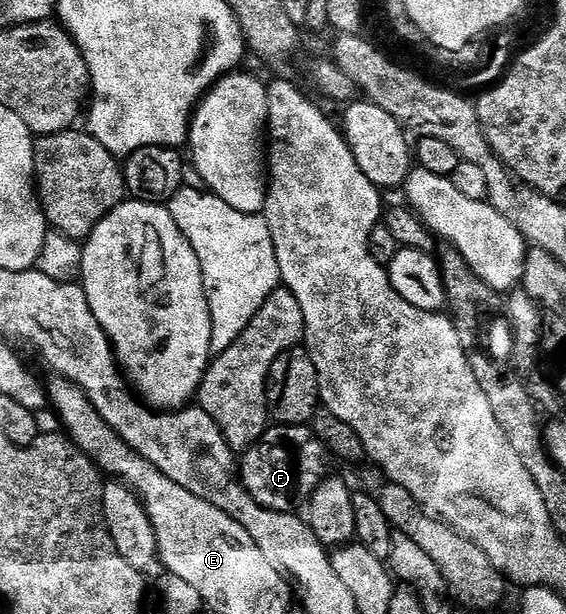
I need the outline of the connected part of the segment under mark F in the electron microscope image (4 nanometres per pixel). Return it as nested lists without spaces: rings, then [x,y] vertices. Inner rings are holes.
[[[270,425],[265,435],[251,445],[242,459],[241,483],[248,493],[261,507],[273,511],[293,512],[294,507],[309,504],[314,490],[327,478],[326,446],[315,437],[309,426],[287,427],[285,425]]]

